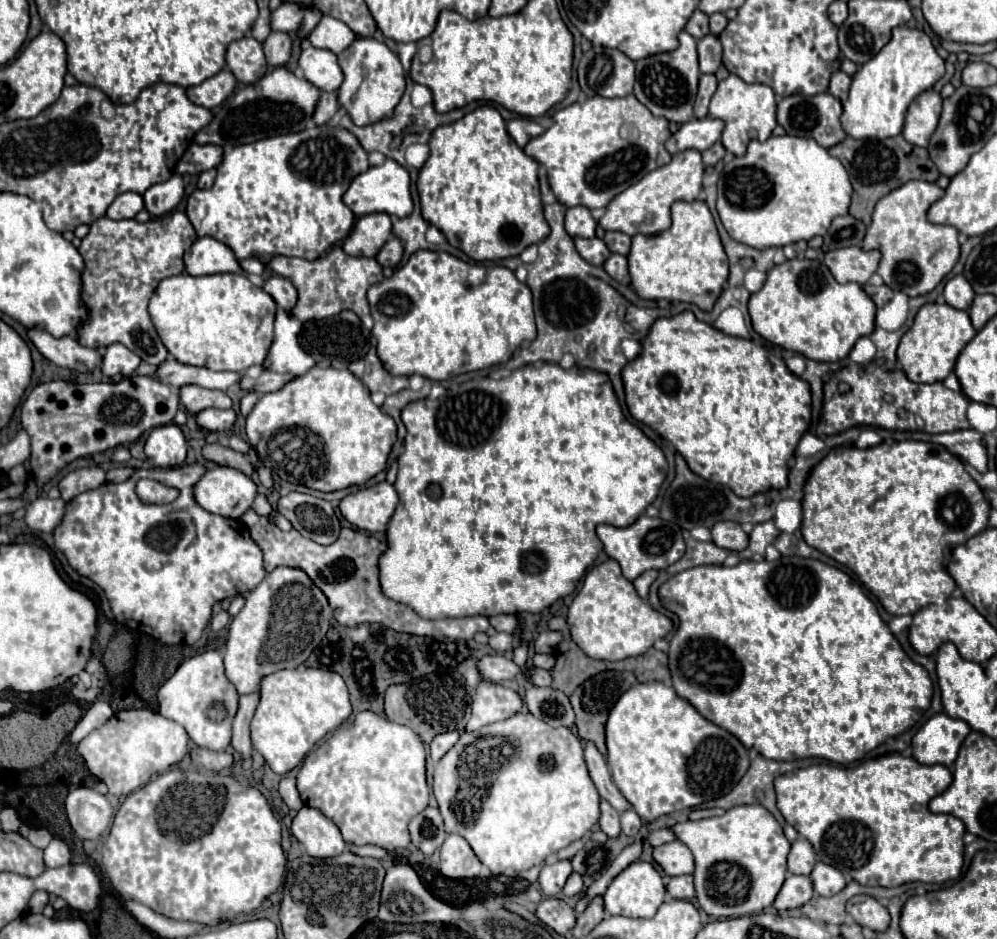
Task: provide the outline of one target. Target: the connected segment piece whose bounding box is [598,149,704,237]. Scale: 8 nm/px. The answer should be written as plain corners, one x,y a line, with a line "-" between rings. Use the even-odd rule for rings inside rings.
686,149
684,153
676,153
668,165
648,173
644,179
640,179
620,195
616,195
606,207
606,215
598,223
606,231
620,231
630,237
638,233
658,235
660,231
666,231
666,227
670,227
670,207
674,201
698,199
698,193
702,189
702,177
704,177
704,163
700,151

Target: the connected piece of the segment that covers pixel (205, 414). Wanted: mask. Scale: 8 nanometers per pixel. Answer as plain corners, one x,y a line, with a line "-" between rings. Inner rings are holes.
206,409
202,413
198,413
196,417
198,425
208,429
208,431
224,431
224,429
230,429
236,421
236,413
234,409

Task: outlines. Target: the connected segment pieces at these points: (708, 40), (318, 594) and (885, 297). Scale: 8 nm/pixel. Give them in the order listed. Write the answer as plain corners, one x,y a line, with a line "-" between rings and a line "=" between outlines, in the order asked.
706,35
698,41
698,55
700,55
700,71
702,73
716,73
722,63
722,45
716,35
=
276,567
246,595
246,605
230,623
224,653
226,677
244,695
256,691
266,675
302,665
324,639
330,617
326,595
302,569
=
866,285
864,291
870,295
870,299
876,303
876,307
884,307
892,299
892,295
894,295
894,291
890,287
886,287
886,285
882,285
882,287

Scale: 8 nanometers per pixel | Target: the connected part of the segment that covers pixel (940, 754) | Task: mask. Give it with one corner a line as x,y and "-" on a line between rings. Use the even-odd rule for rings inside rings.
938,713
926,721
926,725
912,739
914,759
924,765
952,767
958,757
958,749
970,725
962,719
952,719
946,713

